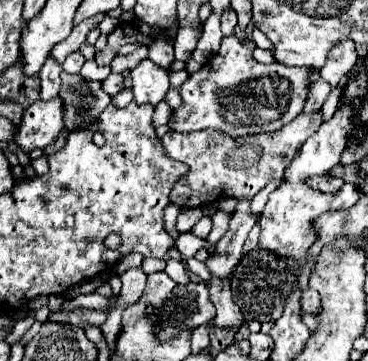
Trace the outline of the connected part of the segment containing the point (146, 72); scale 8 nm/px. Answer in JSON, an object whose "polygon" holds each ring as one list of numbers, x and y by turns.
{"polygon":[[149,58,141,60,131,70,131,80,137,104,159,104,169,90,169,74,161,66,155,66]]}

